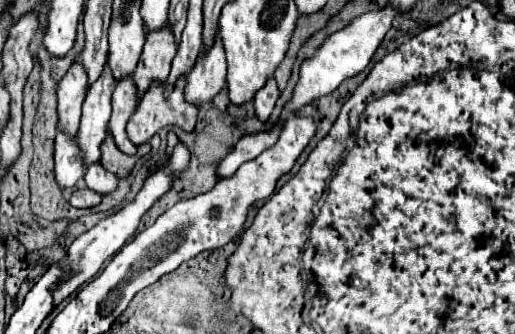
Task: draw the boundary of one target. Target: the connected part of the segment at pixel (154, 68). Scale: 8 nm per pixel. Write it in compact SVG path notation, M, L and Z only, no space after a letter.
M169 22L161 30L153 30L153 34L147 34L143 54L139 58L137 70L133 72L139 96L143 96L143 92L149 88L153 80L167 80L175 50L177 44L173 32L169 30Z

